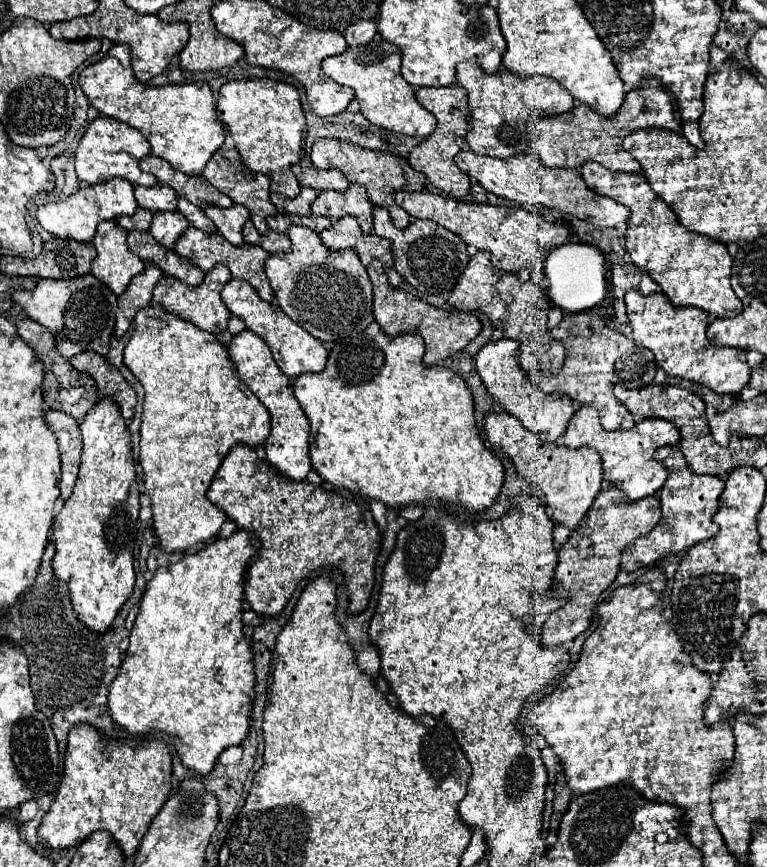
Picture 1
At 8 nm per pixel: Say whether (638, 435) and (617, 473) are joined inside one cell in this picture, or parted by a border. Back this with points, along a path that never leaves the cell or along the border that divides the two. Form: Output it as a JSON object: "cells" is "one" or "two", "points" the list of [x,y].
{"cells":"one","points":[[633,456]]}

